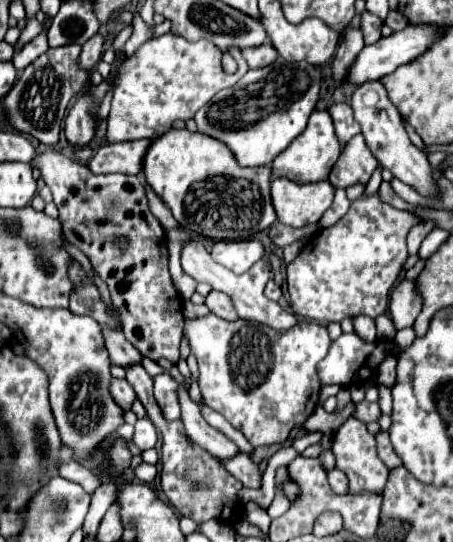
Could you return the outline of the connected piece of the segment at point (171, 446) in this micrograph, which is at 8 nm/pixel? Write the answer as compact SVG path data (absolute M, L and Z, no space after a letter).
M132 366L132 370L126 370L126 380L128 384L136 390L138 400L144 404L148 418L154 422L154 426L162 434L162 474L160 474L160 484L162 490L168 498L168 502L176 508L178 516L192 518L194 522L202 524L206 520L222 520L222 522L236 522L240 520L242 512L240 506L236 504L238 492L240 492L240 482L224 468L224 464L206 452L204 448L196 446L186 434L184 434L184 424L182 420L170 422L162 416L162 410L152 394L152 378L142 366Z

